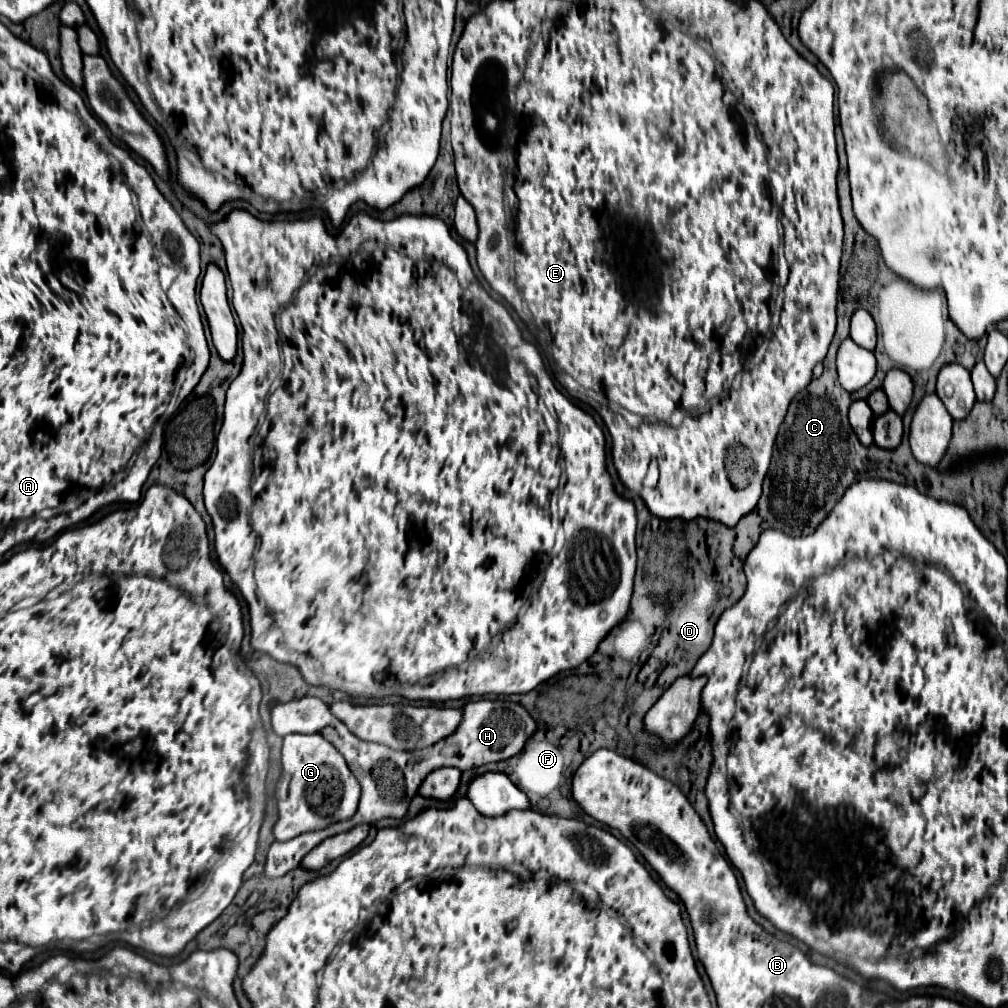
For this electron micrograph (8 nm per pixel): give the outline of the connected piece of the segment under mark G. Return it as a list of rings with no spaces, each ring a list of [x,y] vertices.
[[[288,734],[282,746],[282,776],[288,778],[288,790],[278,798],[280,818],[274,836],[280,842],[292,840],[304,832],[322,830],[334,822],[354,816],[360,800],[360,784],[350,772],[344,756],[320,734]]]

